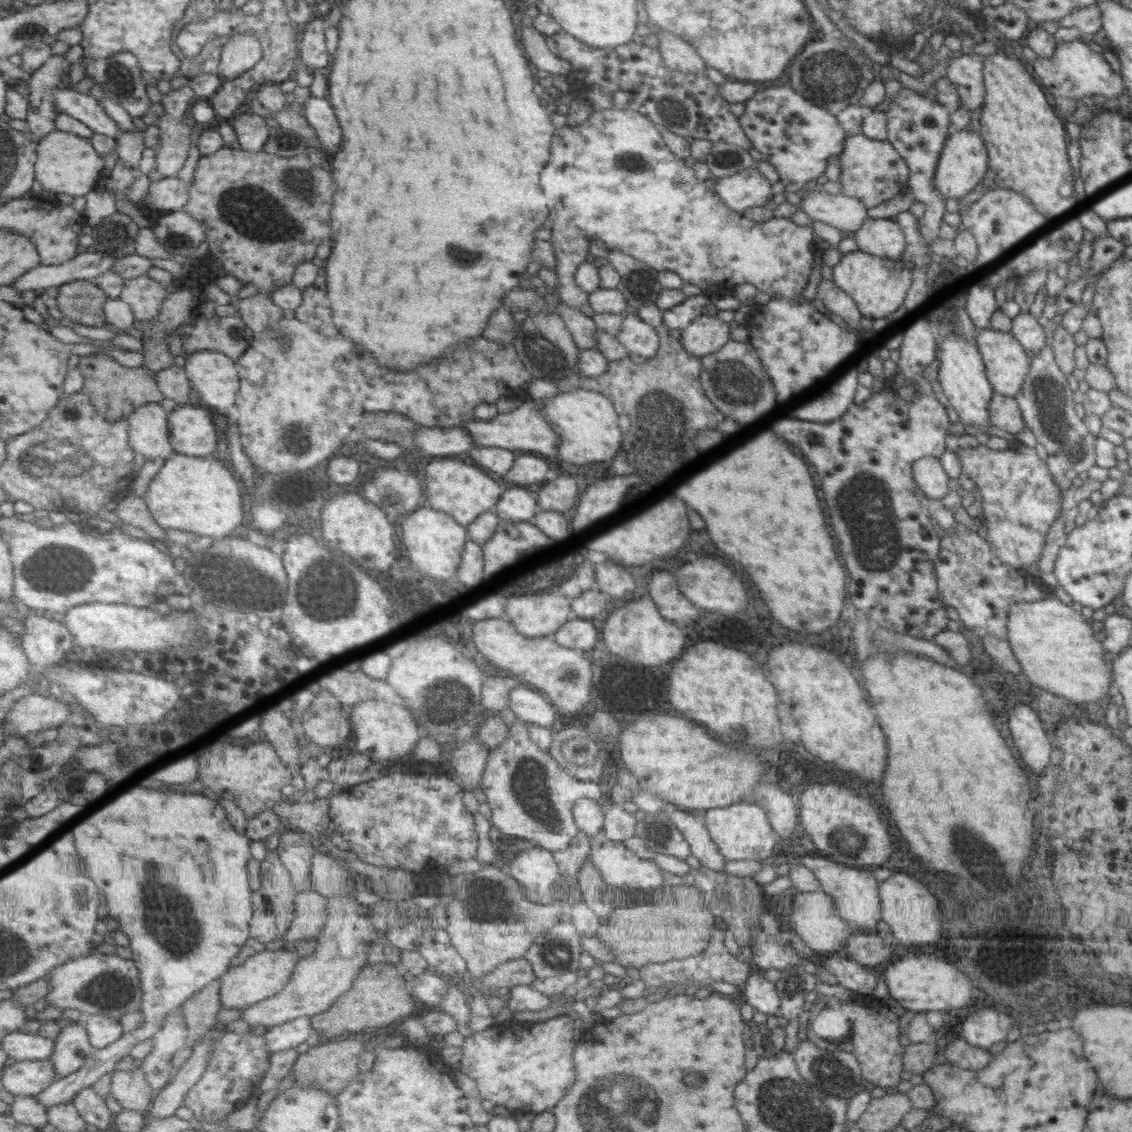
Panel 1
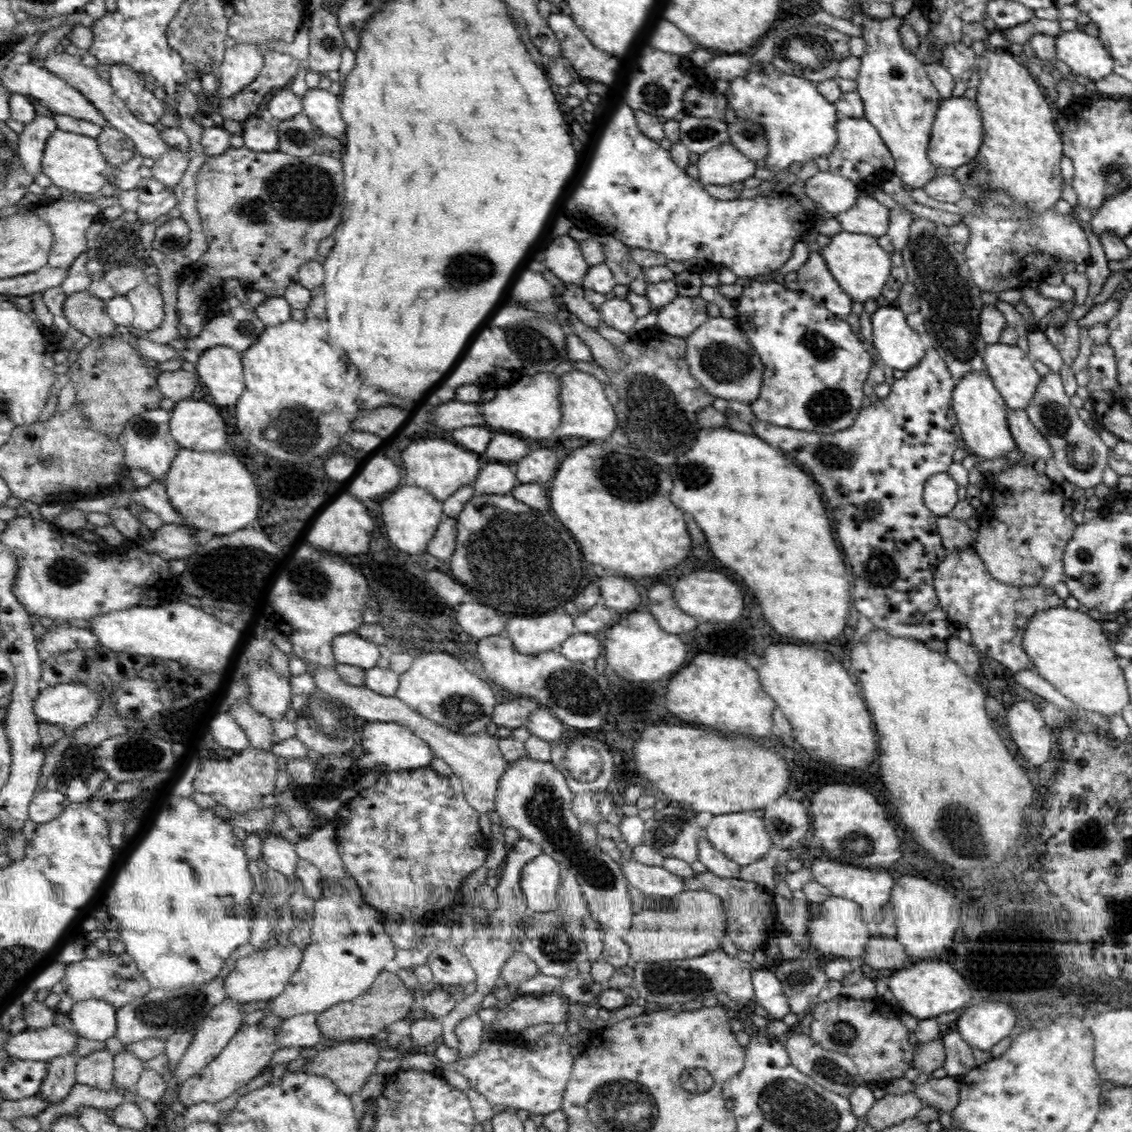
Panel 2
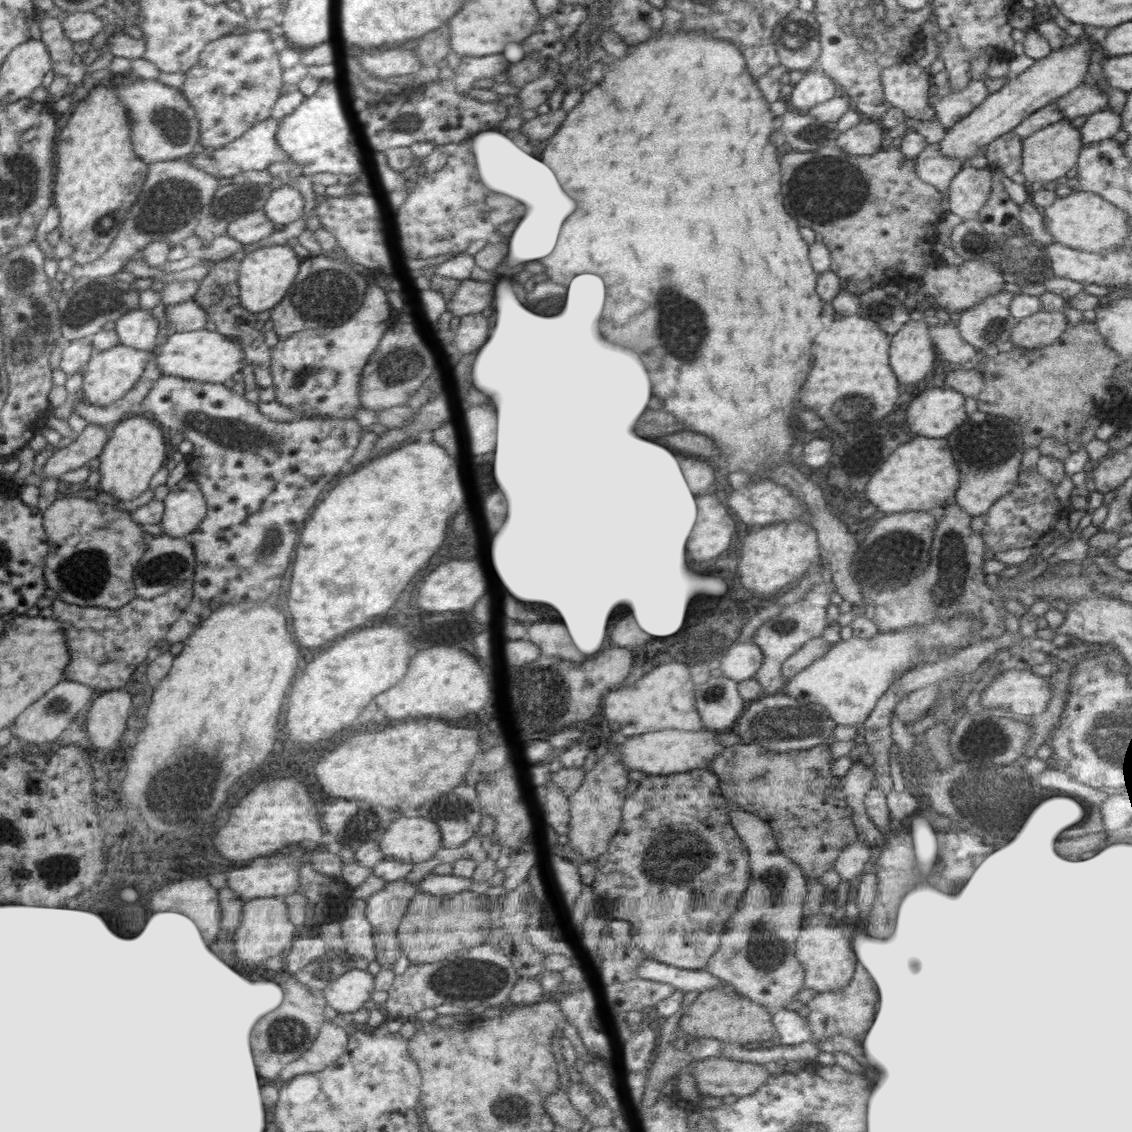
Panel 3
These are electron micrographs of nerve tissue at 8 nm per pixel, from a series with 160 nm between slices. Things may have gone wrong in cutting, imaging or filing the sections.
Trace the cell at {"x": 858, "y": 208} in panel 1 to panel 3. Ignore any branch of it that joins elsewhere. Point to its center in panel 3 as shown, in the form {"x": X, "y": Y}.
{"x": 284, "y": 206}

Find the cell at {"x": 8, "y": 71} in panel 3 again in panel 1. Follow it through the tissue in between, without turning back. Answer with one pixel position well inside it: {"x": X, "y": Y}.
{"x": 1074, "y": 71}

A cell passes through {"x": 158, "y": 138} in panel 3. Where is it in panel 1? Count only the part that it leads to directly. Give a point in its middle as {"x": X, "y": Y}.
{"x": 963, "y": 161}

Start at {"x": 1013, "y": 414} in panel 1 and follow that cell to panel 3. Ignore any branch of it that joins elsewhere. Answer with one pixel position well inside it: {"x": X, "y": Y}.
{"x": 92, "y": 441}

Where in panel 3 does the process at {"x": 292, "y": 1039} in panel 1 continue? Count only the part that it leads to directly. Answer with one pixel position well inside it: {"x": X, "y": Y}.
{"x": 790, "y": 1028}

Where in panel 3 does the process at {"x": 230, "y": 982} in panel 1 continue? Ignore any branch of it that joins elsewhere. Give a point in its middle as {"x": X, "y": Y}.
{"x": 828, "y": 961}

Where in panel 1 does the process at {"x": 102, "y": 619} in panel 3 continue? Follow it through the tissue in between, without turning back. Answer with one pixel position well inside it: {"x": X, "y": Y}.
{"x": 971, "y": 580}

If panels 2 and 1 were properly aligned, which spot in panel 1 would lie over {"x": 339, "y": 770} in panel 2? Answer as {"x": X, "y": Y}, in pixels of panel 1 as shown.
{"x": 339, "y": 761}

